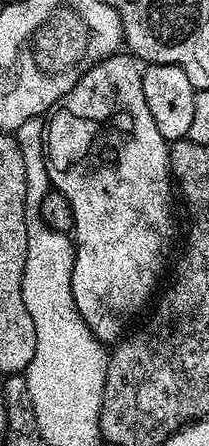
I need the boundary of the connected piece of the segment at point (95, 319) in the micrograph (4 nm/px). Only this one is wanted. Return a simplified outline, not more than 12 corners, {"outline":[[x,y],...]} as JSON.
{"outline":[[139,62],[93,65],[44,124],[72,207],[72,299],[114,343],[174,233]]}

